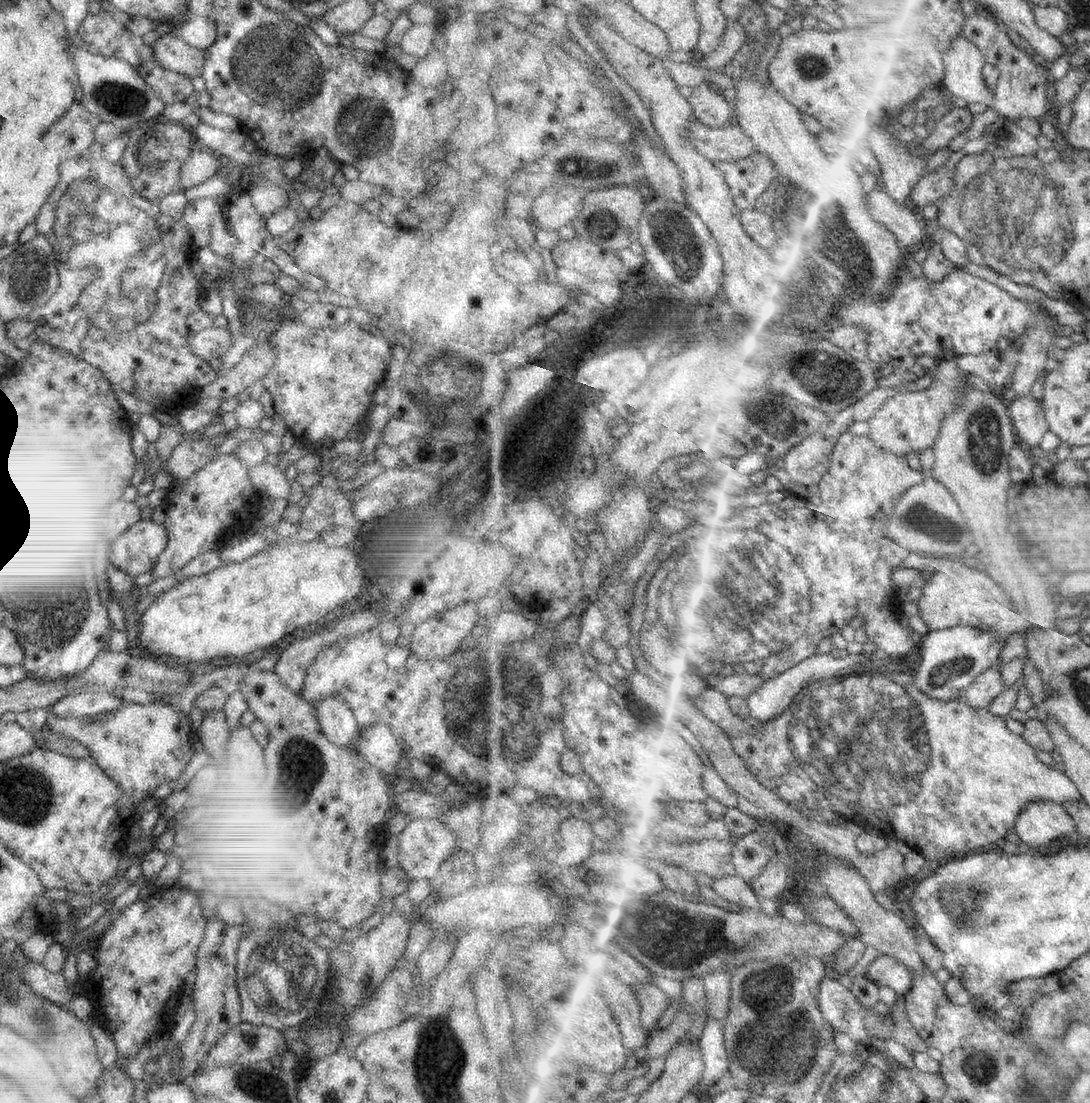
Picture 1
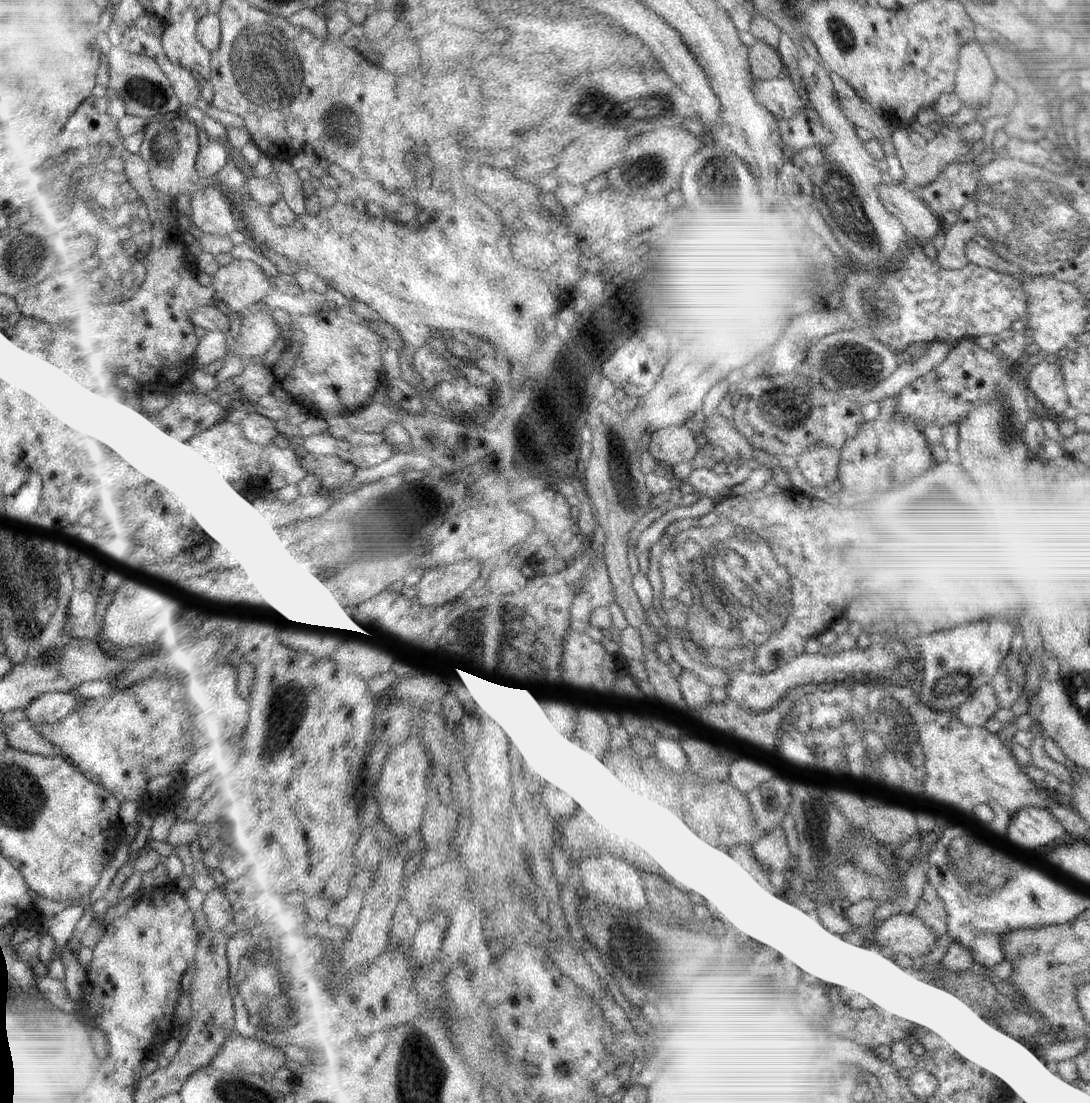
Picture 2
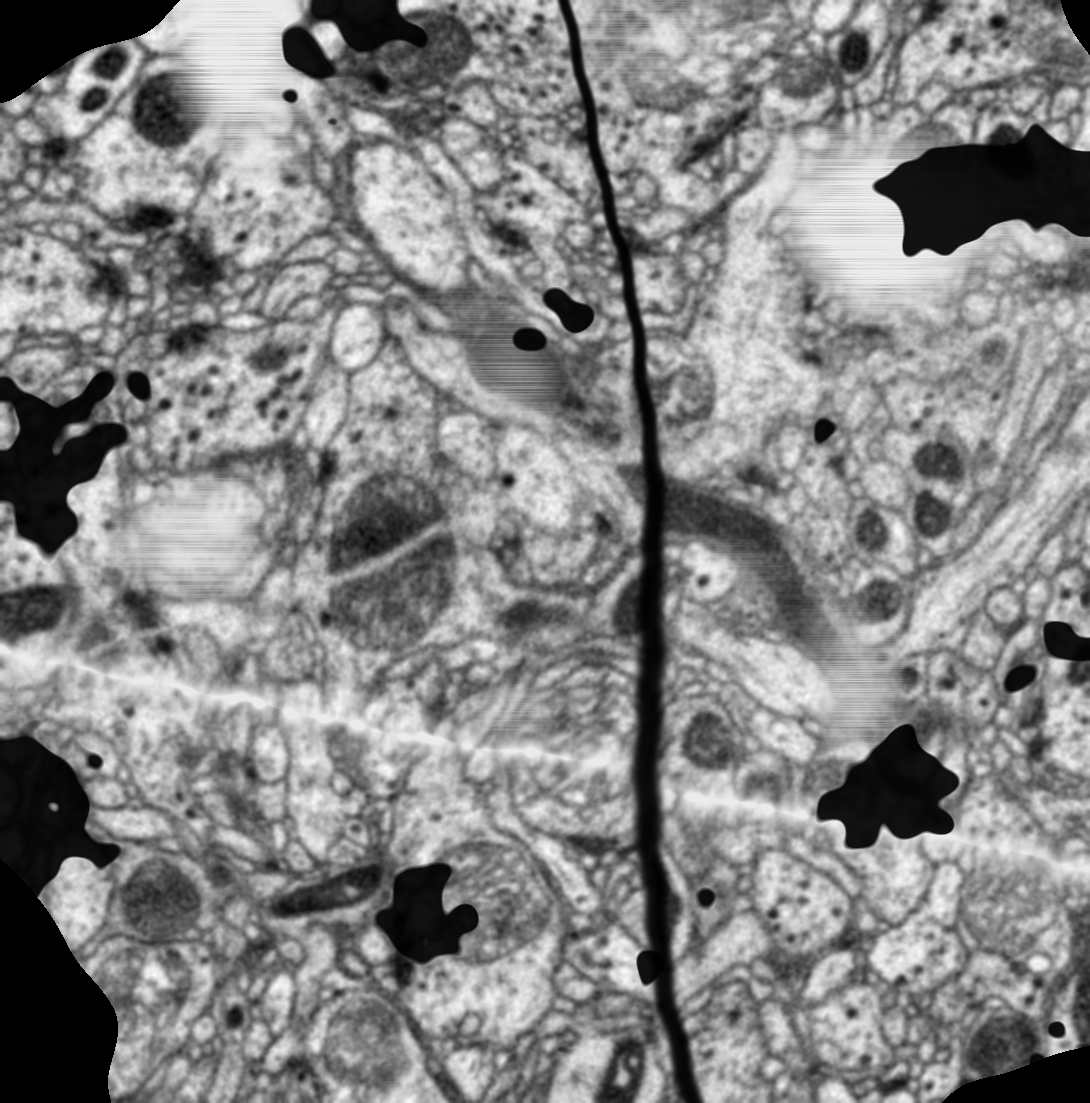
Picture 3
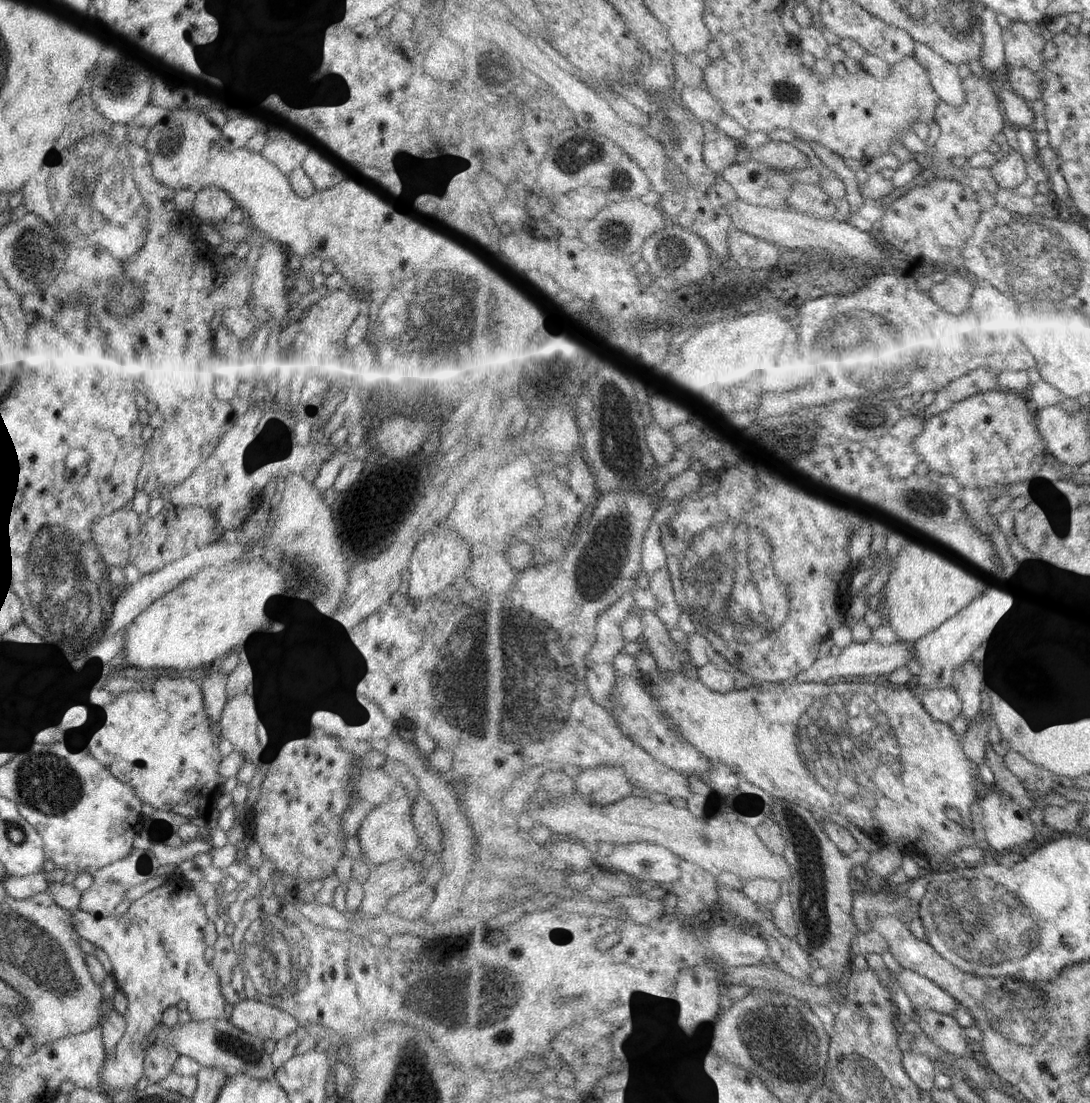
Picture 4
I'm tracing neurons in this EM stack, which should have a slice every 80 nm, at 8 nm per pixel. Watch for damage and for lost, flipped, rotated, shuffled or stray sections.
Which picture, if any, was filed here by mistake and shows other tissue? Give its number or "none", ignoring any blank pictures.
none

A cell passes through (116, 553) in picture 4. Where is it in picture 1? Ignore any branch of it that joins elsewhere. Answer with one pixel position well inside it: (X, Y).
(120, 516)

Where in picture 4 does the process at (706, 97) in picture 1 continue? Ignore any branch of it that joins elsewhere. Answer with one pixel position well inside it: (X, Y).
(721, 154)

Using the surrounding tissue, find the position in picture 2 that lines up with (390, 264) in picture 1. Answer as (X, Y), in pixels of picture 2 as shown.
(399, 263)

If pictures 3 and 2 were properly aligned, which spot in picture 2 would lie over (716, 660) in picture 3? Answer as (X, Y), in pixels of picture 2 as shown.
(718, 373)

